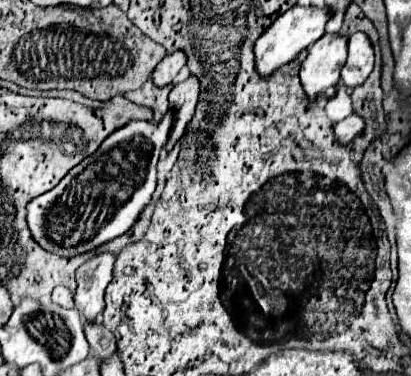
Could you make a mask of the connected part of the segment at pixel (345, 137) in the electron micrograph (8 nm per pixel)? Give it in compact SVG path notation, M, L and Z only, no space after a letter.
M349 115L347 119L343 119L343 121L339 121L339 123L333 125L333 135L335 135L337 143L345 145L345 143L349 143L353 139L353 135L357 135L363 129L363 125L365 123L363 123L361 117Z

